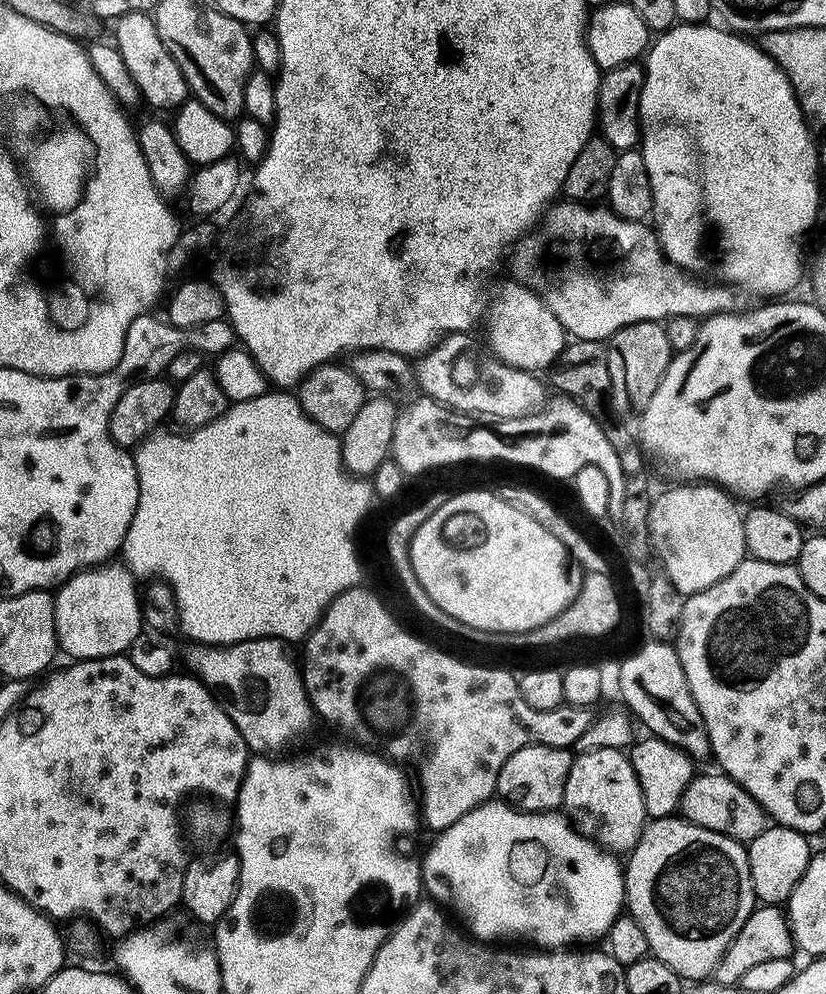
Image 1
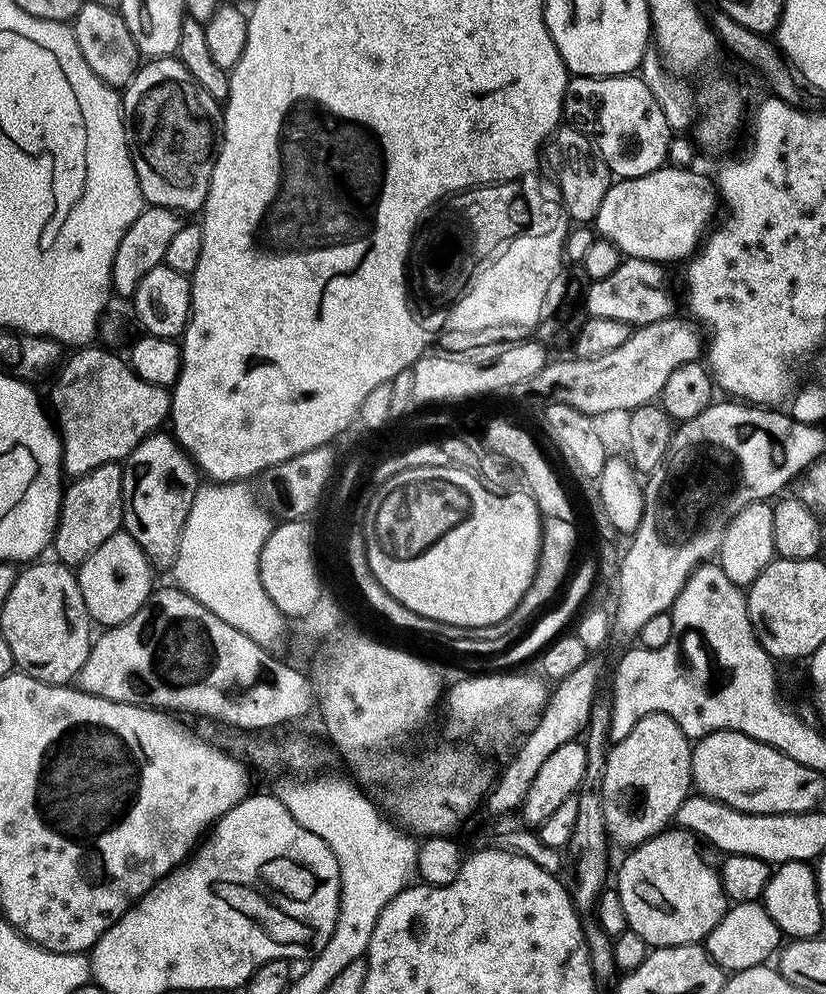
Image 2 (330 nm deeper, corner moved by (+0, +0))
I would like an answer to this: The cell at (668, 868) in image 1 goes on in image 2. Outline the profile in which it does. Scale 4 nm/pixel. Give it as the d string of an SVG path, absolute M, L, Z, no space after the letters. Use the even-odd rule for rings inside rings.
M665 830L627 853L614 888L622 898L628 928L649 946L701 943L728 911L730 901L724 894L720 873L704 861L699 846L691 832Z

